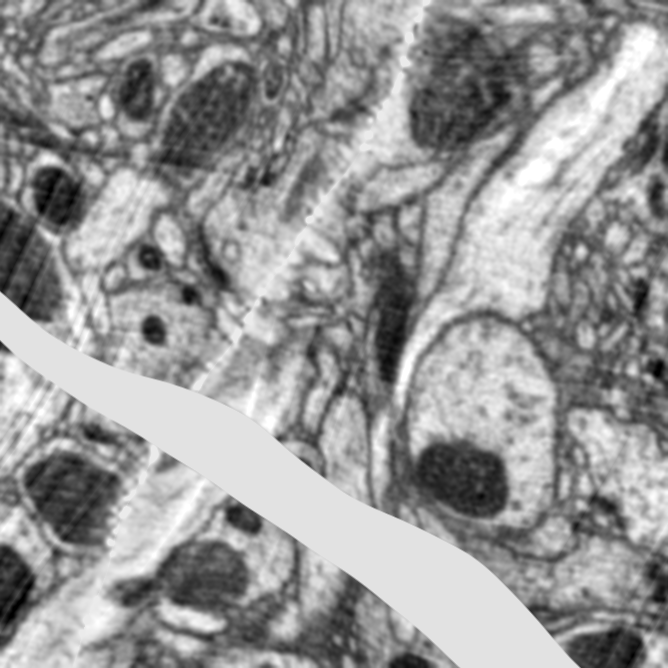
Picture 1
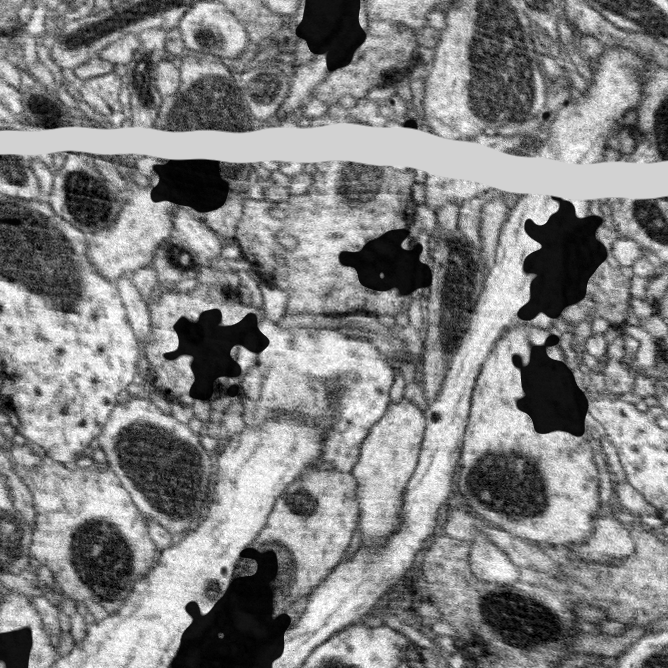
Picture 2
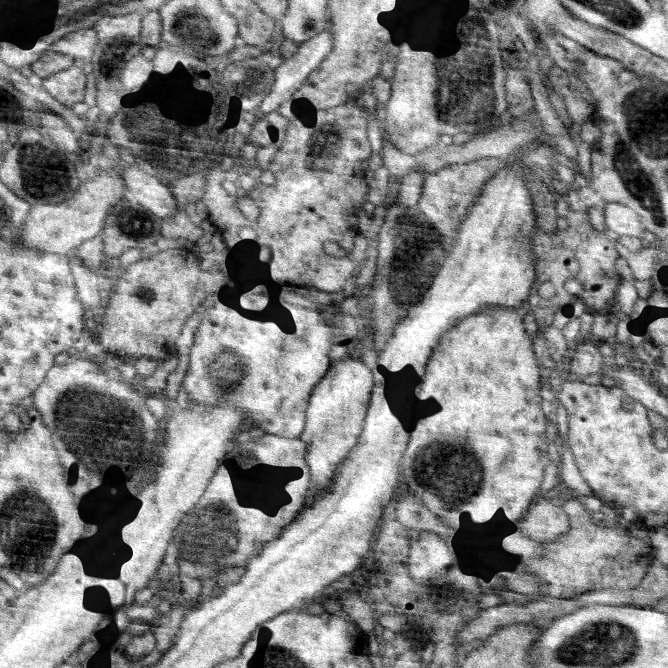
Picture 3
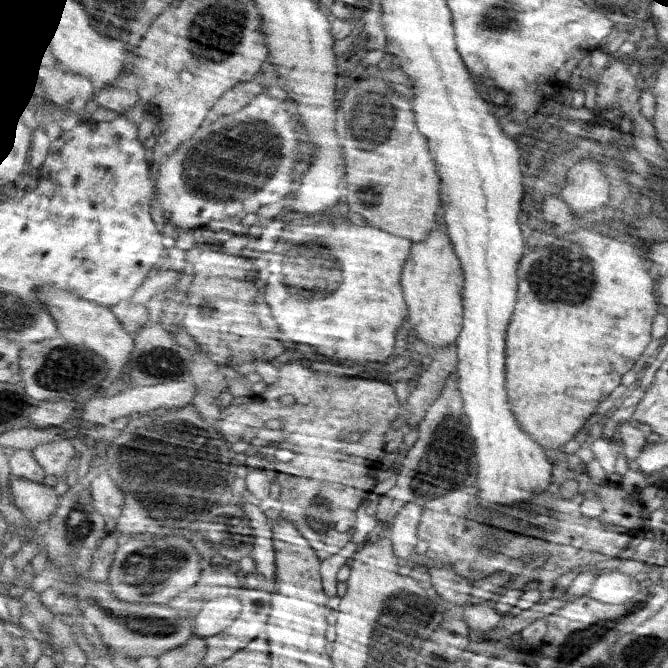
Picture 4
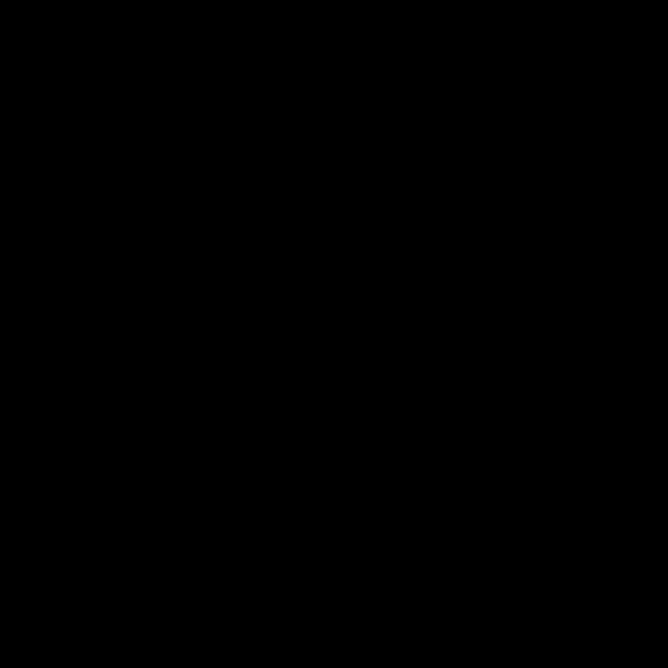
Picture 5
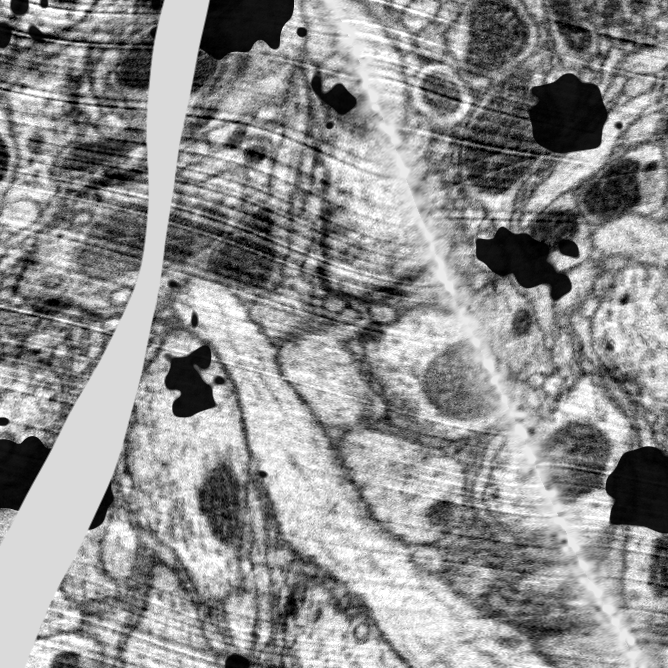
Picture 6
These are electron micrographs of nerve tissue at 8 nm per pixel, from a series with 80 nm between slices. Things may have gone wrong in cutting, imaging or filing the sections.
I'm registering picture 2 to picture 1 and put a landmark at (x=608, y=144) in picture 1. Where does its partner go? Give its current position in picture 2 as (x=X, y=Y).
(x=601, y=145)

